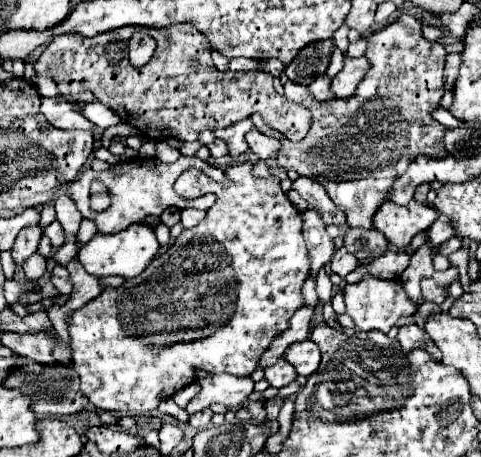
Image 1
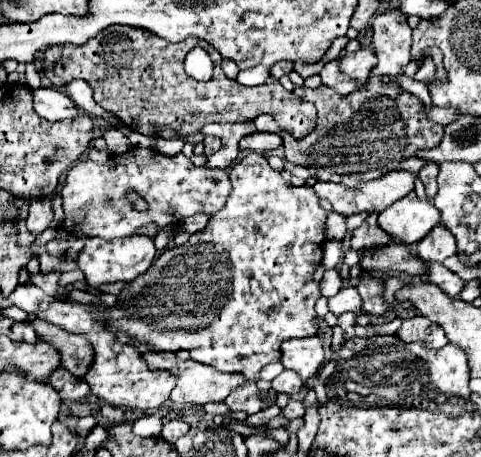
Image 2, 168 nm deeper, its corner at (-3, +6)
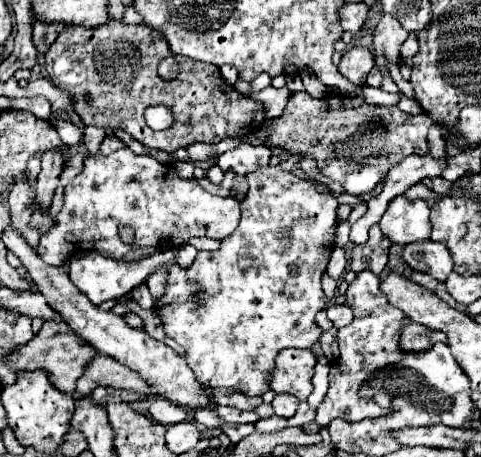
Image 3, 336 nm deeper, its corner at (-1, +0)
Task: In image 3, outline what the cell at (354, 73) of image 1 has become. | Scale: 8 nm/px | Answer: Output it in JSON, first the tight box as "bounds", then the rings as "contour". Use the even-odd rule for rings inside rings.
{"bounds":[339,46,375,86],"contour":[[[355,46],[343,54],[339,72],[353,84],[361,86],[361,84],[365,84],[365,78],[373,66],[375,66],[375,56],[371,54],[371,50],[365,46]]]}

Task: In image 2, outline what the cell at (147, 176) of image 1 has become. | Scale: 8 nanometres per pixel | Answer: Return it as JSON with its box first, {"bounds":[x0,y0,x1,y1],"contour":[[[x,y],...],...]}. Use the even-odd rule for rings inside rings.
{"bounds":[61,148,231,240],"contour":[[[131,148],[121,156],[111,156],[105,164],[83,160],[69,170],[63,186],[65,220],[61,226],[69,232],[75,228],[87,236],[99,236],[103,240],[125,238],[133,236],[139,226],[149,222],[163,228],[177,224],[195,212],[207,212],[213,216],[223,208],[229,190],[231,182],[225,170],[195,166],[183,154],[165,156],[157,150]],[[129,188],[147,200],[149,210],[137,212],[129,204],[125,196]]]}

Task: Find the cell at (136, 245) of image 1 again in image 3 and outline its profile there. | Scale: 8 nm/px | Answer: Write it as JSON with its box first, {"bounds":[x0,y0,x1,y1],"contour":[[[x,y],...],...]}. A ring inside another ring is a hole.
{"bounds":[69,250,175,306],"contour":[[[157,250],[153,256],[143,258],[139,262],[121,262],[121,260],[105,258],[97,252],[87,252],[87,254],[79,254],[79,256],[71,258],[69,276],[71,276],[71,282],[79,288],[79,292],[85,294],[91,300],[91,304],[99,306],[105,300],[127,296],[135,286],[143,284],[147,280],[147,276],[153,274],[157,268],[171,266],[171,264],[175,264],[175,254],[171,250]]]}

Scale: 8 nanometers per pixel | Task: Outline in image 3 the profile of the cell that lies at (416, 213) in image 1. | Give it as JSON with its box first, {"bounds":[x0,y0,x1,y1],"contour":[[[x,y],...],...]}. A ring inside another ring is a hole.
{"bounds":[379,194,431,246],"contour":[[[401,194],[391,200],[387,212],[379,222],[379,228],[393,244],[401,246],[417,240],[429,240],[431,236],[429,206],[423,198],[409,200]]]}

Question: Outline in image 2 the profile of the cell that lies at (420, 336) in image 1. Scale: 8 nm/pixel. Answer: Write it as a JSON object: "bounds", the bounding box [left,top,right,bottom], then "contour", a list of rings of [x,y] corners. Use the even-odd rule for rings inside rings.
{"bounds":[397,314,449,348],"contour":[[[419,314],[409,320],[403,320],[401,328],[397,330],[397,336],[403,342],[423,342],[427,348],[443,348],[449,342],[441,326]]]}

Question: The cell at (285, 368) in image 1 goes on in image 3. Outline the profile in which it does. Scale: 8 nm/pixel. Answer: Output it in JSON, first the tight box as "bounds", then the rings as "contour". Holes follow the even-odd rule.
{"bounds":[273,394,299,418],"contour":[[[277,394],[275,400],[273,400],[275,414],[277,414],[277,416],[283,416],[283,418],[295,416],[297,404],[299,404],[299,400],[297,400],[295,396],[289,396],[289,394]]]}

